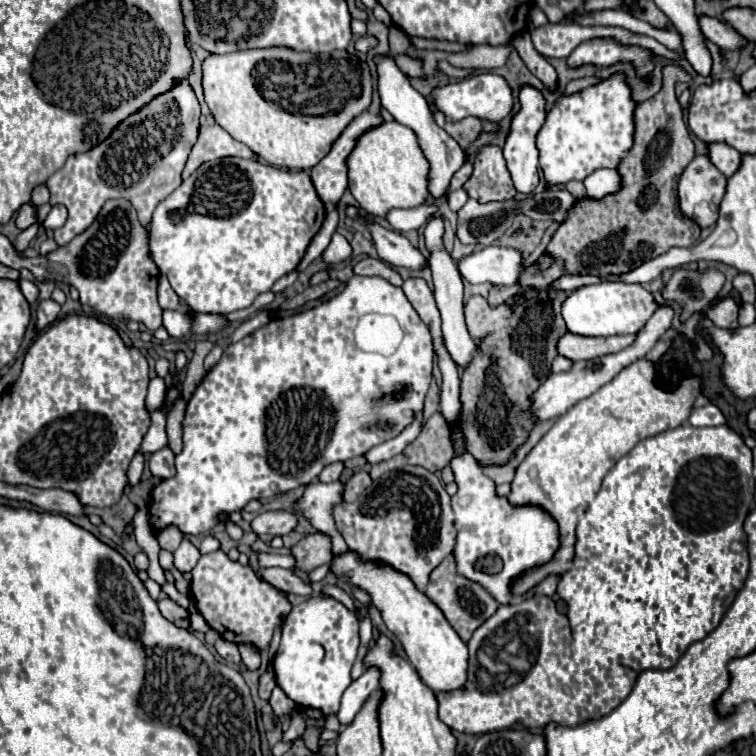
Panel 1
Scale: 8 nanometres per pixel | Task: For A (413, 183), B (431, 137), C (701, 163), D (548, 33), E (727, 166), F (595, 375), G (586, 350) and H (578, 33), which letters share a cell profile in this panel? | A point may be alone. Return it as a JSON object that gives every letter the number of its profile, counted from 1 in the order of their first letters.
{"A":1,"B":2,"C":3,"D":4,"E":5,"F":6,"G":7,"H":4}

